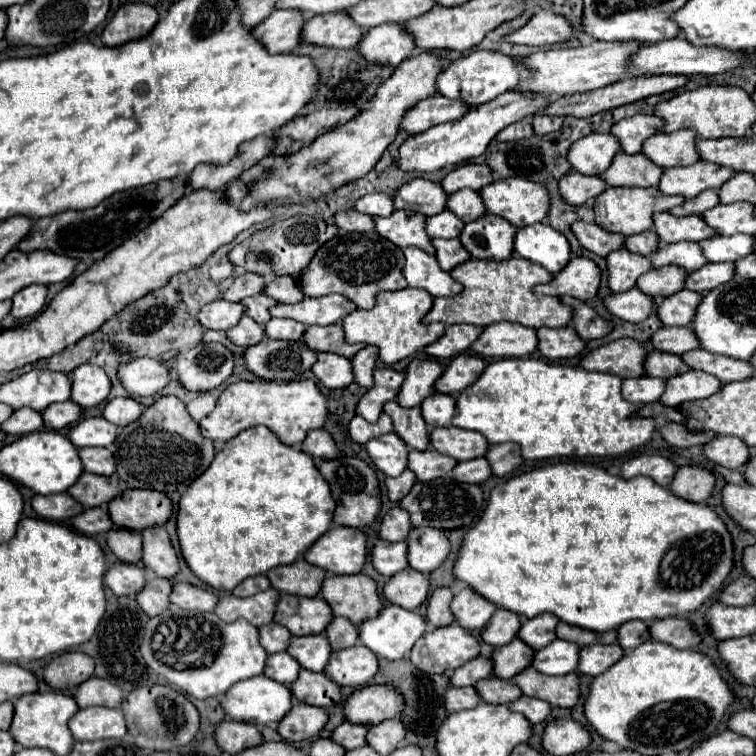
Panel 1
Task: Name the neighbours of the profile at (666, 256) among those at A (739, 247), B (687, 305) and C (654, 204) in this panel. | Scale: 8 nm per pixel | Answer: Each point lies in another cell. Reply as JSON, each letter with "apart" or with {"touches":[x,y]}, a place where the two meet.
{"A":{"touches":[703,252]},"B":"apart","C":"apart"}

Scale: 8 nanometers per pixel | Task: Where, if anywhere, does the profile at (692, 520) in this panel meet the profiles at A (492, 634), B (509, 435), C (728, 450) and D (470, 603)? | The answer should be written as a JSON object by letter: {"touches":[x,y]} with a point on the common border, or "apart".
{"A":{"touches":[512,611]},"B":{"touches":[570,458]},"C":"apart","D":{"touches":[483,597]}}

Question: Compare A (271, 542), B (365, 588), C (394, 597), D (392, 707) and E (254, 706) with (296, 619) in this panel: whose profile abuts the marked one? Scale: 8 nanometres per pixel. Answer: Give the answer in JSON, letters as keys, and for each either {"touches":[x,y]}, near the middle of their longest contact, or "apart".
{"A":"apart","B":{"touches":[328,603]},"C":"apart","D":"apart","E":"apart"}

